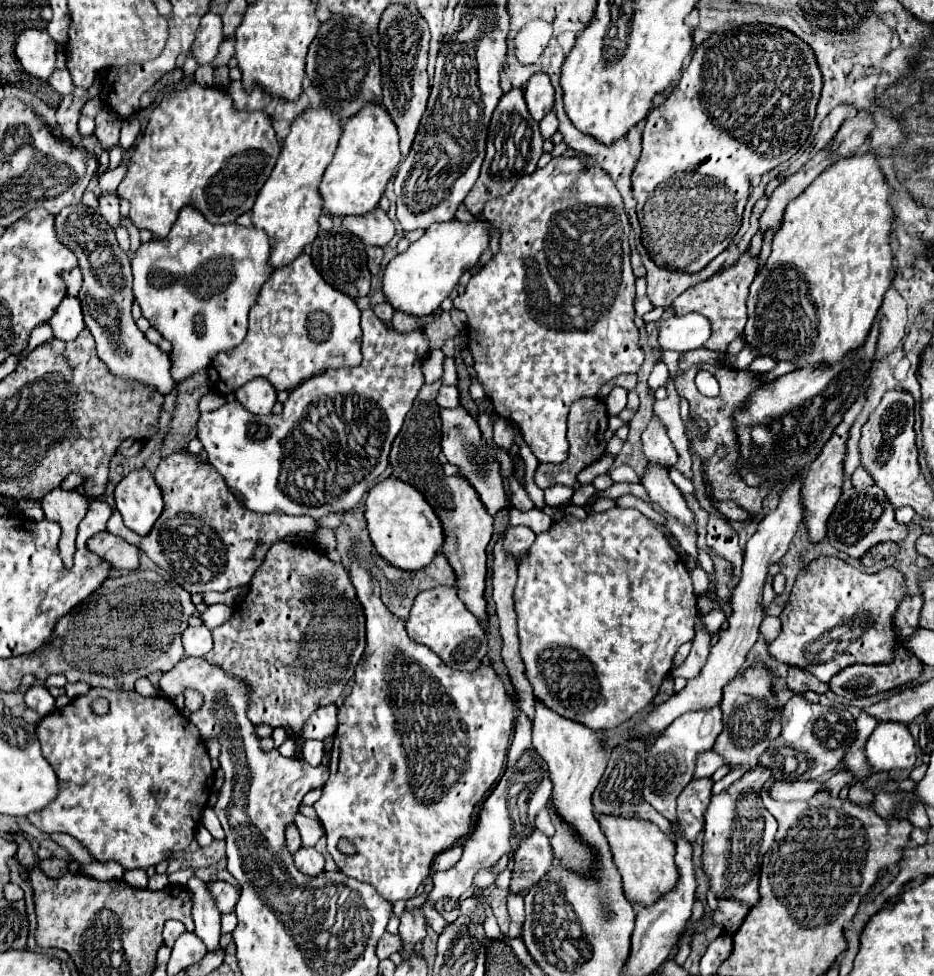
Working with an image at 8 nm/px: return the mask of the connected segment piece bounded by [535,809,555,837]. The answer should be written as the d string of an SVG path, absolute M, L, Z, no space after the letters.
M542 809L539 812L537 819L535 819L535 825L537 825L537 829L545 831L549 837L555 835L555 827L553 827L553 823L551 823L551 819L549 819L549 811L547 811L547 809Z

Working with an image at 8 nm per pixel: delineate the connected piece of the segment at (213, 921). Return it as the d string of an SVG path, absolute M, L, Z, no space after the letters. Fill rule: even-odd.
M191 877L187 883L193 901L193 921L195 921L195 935L203 939L209 951L219 949L221 937L221 913L217 911L215 897L209 891L209 883Z

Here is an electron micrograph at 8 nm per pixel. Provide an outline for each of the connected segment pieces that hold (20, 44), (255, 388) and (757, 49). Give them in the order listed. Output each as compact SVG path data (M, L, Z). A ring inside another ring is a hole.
M25 29L15 41L15 55L29 75L47 79L55 69L57 43L47 29Z
M257 377L245 383L243 387L239 387L239 391L235 391L235 397L253 415L267 415L271 413L277 401L277 391L267 379Z
M741 25L735 29L727 29L719 35L711 35L703 45L699 45L693 51L691 63L683 71L679 85L673 89L669 99L663 105L659 105L657 109L653 109L649 113L649 117L645 119L645 131L643 131L643 141L641 141L643 151L641 151L641 157L633 171L633 187L631 189L633 189L633 199L637 201L637 217L641 223L641 241L657 267L697 273L697 271L705 269L719 253L723 253L729 247L729 243L733 241L733 237L737 235L737 231L741 227L741 215L743 215L743 209L745 209L745 203L749 197L751 179L755 179L755 177L759 179L763 173L785 163L799 151L799 147L805 143L805 139L811 131L811 121L815 117L815 107L817 107L817 101L821 95L821 87L823 87L821 73L819 73L819 67L817 67L811 47L807 43L803 43L801 39L795 39L795 35L791 35L789 31L783 31L779 27Z

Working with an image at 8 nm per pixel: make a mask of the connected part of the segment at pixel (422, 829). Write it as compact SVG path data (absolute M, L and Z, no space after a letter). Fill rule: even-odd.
M349 553L349 573L351 573L351 581L357 589L357 597L365 609L365 617L367 617L367 647L363 653L363 659L359 661L357 669L355 669L355 685L351 689L351 693L345 697L345 703L339 707L339 727L335 733L335 741L333 741L333 751L331 751L331 765L329 765L329 779L323 787L323 795L321 799L313 805L319 821L323 823L325 835L327 835L327 851L331 853L331 857L335 859L337 867L353 879L359 879L363 883L373 885L379 895L383 899L387 899L389 903L397 903L397 901L407 901L411 897L415 897L417 889L421 887L421 881L429 875L431 863L433 859L451 849L459 837L465 837L471 831L473 825L473 813L477 811L479 803L485 799L487 791L493 787L493 783L497 781L497 777L501 775L501 769L505 767L505 755L507 755L507 747L509 747L509 737L513 735L513 727L515 727L515 701L505 693L503 681L497 677L497 673L493 671L493 667L489 665L481 665L475 673L463 673L463 671L455 671L449 669L429 647L415 643L413 639L409 639L407 631L405 631L405 623L401 619L397 619L395 615L391 615L387 611L387 607L381 601L381 587L377 583L377 579L365 571L359 563L357 557L353 557L353 553ZM345 837L349 839L355 847L357 853L355 855L343 855L337 849L339 839Z

